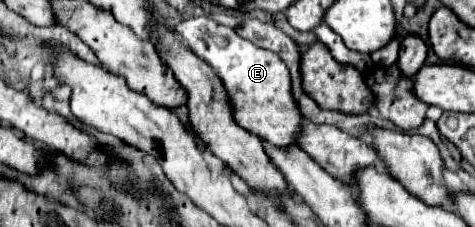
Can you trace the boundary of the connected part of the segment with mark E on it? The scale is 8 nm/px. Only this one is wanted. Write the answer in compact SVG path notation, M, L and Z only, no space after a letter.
M193 17L181 21L175 33L187 43L187 47L207 65L211 65L217 77L223 81L229 105L235 121L253 135L265 137L269 143L285 147L295 141L301 113L291 95L289 69L283 65L277 53L259 49L251 41L239 37L231 27L219 25L209 17Z

